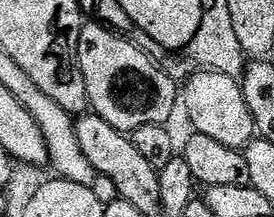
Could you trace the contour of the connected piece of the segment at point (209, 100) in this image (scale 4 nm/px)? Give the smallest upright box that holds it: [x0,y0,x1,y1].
[182,72,256,150]

